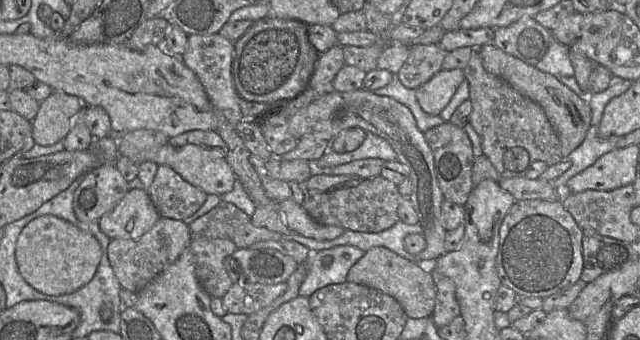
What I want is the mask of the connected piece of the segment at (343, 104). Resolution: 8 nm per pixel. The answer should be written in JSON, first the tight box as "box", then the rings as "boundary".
{"box":[288,89,447,263],"boundary":[[[362,89],[350,92],[331,91],[320,96],[306,107],[298,110],[288,121],[289,132],[299,140],[312,134],[330,141],[340,131],[350,128],[361,128],[385,139],[396,153],[396,160],[408,170],[408,179],[412,189],[408,199],[411,202],[422,227],[426,248],[417,254],[415,263],[434,261],[445,251],[447,231],[442,225],[442,203],[444,196],[439,187],[432,150],[427,144],[410,110],[389,97],[375,95]]]}

